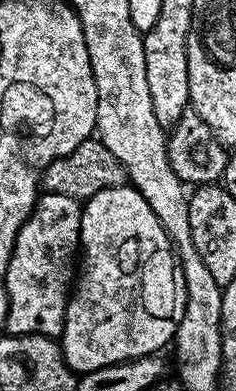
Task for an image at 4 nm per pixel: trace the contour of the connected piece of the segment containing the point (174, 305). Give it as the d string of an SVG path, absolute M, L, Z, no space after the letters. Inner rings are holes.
M129 183L120 186L112 186L107 189L96 191L94 195L87 198L82 205L82 240L80 242L80 272L76 277L76 284L66 303L66 322L62 328L60 344L62 355L66 358L67 365L75 374L85 375L103 369L109 365L119 365L122 361L132 361L136 357L149 357L157 354L171 344L174 333L178 330L180 319L184 315L184 303L186 302L186 288L184 287L184 275L181 264L176 256L176 250L170 244L170 237L164 231L164 227L156 219L152 207L140 195L140 191Z

